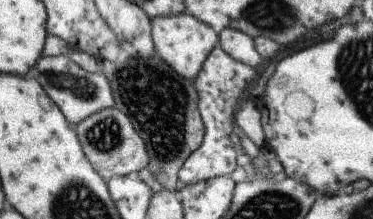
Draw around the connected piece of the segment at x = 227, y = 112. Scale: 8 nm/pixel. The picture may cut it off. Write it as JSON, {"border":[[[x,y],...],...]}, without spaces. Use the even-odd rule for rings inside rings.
{"border":[[[216,44],[209,51],[201,68],[192,78],[196,90],[197,108],[204,126],[201,144],[185,159],[177,173],[179,188],[191,183],[203,182],[211,177],[229,175],[236,167],[234,137],[231,125],[235,124],[234,114],[237,112],[239,98],[243,90],[259,74],[259,67],[253,68],[248,64],[233,60],[221,47]]]}

